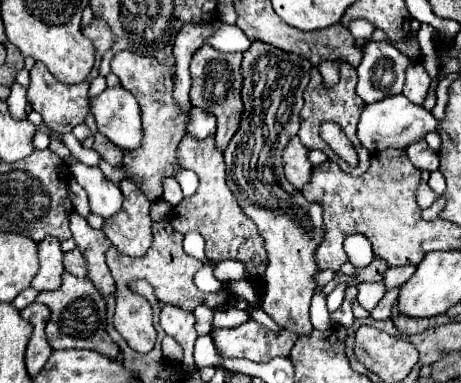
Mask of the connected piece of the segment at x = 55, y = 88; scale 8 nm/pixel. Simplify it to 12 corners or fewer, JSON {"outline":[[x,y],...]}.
{"outline":[[42,62],[30,70],[28,100],[54,132],[88,114],[90,80],[60,84]]}

